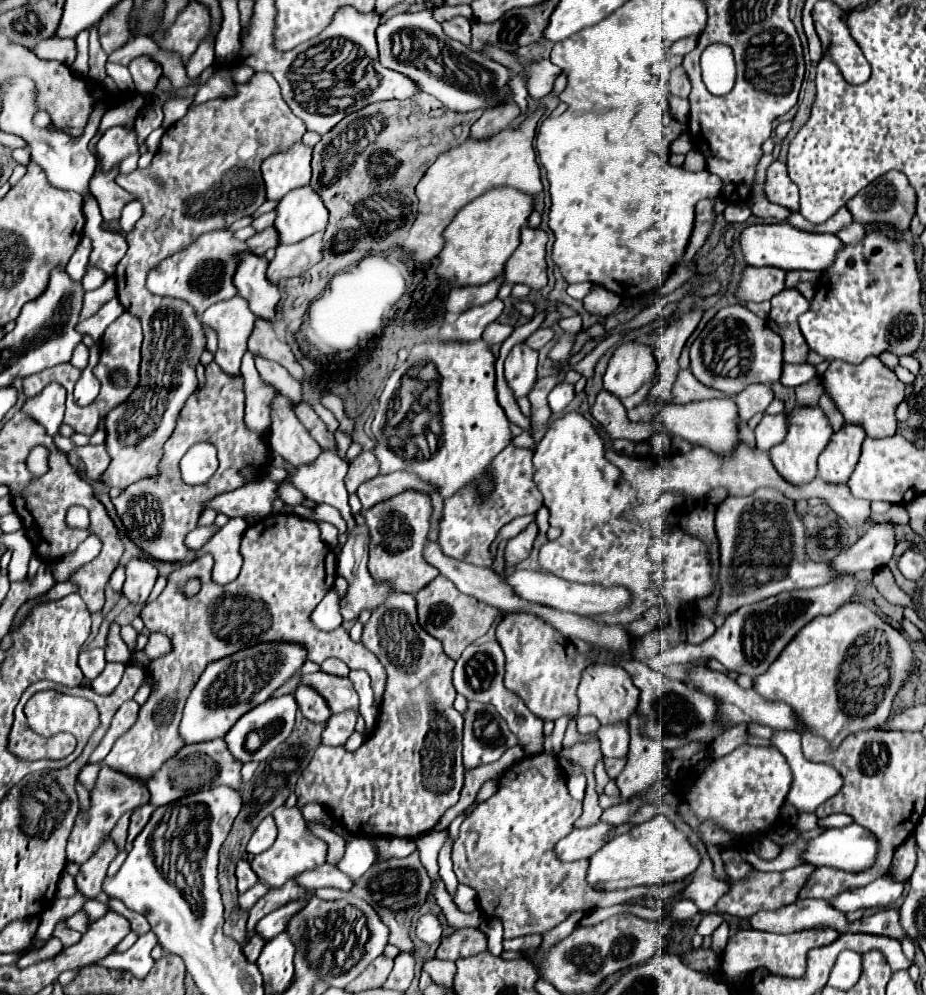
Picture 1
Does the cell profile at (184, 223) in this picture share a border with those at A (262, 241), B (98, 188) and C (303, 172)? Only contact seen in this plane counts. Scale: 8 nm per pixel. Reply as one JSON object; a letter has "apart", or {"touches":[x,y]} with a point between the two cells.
{"A":"apart","B":{"touches":[122,187]},"C":{"touches":[267,158]}}

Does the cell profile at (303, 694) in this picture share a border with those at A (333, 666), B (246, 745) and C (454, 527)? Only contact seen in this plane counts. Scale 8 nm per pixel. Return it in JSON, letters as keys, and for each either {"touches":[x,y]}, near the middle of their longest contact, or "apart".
{"A":"apart","B":{"touches":[296,701]},"C":"apart"}

